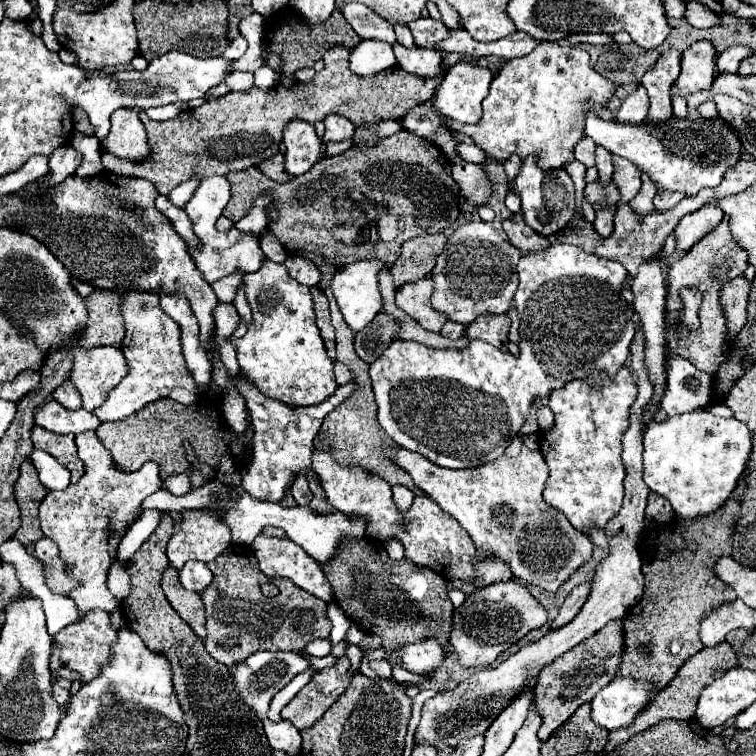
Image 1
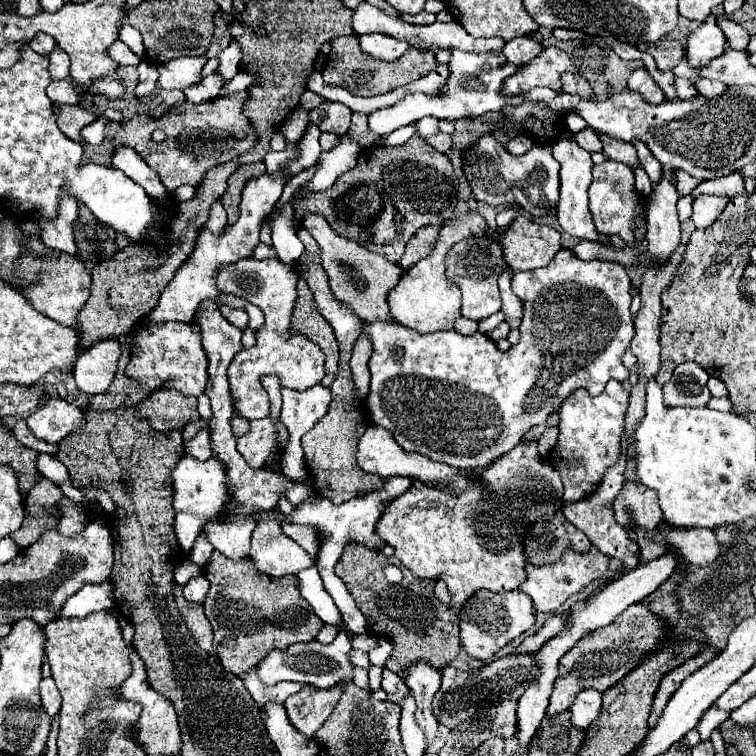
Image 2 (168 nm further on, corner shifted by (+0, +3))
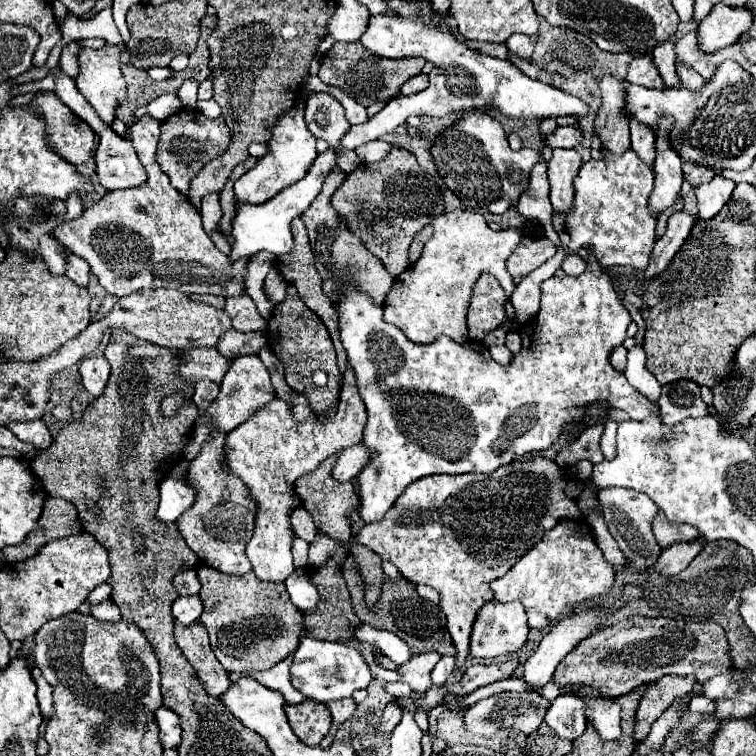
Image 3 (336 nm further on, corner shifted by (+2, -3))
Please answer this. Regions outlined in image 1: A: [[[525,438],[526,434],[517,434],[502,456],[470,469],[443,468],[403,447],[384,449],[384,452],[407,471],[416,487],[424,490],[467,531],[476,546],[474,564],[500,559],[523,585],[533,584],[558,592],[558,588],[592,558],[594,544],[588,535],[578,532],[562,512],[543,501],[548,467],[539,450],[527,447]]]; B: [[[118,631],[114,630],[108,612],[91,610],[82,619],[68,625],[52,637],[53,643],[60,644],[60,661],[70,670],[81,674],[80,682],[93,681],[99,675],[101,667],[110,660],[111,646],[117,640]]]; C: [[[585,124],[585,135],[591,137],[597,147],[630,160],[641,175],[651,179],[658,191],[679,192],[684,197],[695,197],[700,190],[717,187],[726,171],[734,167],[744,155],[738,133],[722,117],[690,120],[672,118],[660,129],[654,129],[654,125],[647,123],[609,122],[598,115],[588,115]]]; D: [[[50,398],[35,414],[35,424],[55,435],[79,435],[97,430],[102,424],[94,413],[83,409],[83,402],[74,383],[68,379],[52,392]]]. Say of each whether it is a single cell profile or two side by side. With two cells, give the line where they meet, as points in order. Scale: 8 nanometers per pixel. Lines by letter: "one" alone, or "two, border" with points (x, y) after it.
A: one
B: one
C: one
D: two, border (54, 400), (68, 409), (82, 409)

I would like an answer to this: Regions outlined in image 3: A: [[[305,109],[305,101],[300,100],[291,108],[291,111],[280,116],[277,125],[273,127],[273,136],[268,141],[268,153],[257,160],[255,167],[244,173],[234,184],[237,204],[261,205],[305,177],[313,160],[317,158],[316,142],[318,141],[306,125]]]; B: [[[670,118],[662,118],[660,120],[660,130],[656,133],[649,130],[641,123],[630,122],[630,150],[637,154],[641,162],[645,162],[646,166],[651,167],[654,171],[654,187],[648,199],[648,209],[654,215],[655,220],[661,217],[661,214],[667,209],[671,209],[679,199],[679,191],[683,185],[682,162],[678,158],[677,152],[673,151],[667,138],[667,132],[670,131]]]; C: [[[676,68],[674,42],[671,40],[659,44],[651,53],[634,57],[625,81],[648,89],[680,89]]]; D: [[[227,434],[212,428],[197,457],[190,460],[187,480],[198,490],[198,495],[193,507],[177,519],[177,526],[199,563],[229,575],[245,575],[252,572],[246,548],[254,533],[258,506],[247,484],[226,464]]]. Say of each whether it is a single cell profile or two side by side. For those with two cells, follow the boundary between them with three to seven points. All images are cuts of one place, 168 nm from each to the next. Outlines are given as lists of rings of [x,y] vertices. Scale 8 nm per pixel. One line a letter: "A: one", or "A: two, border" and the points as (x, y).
A: one
B: two, border (655, 133), (655, 157), (652, 162), (652, 168)
C: two, border (651, 53), (653, 62), (665, 87)
D: one

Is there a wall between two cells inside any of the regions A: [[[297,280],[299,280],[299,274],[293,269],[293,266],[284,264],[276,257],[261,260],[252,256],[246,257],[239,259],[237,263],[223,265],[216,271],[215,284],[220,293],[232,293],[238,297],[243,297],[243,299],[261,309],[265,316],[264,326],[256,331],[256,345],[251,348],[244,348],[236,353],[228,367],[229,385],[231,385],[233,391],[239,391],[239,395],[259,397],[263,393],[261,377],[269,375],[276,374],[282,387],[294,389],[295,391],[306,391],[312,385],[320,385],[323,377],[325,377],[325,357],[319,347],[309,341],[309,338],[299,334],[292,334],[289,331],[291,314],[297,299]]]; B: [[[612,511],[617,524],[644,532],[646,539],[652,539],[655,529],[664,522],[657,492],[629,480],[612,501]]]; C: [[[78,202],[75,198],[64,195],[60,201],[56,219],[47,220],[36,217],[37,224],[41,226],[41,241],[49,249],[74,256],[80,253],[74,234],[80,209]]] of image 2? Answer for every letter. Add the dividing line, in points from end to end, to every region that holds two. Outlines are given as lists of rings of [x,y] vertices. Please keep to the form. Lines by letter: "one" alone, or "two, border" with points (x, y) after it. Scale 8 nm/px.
A: one
B: one
C: one

